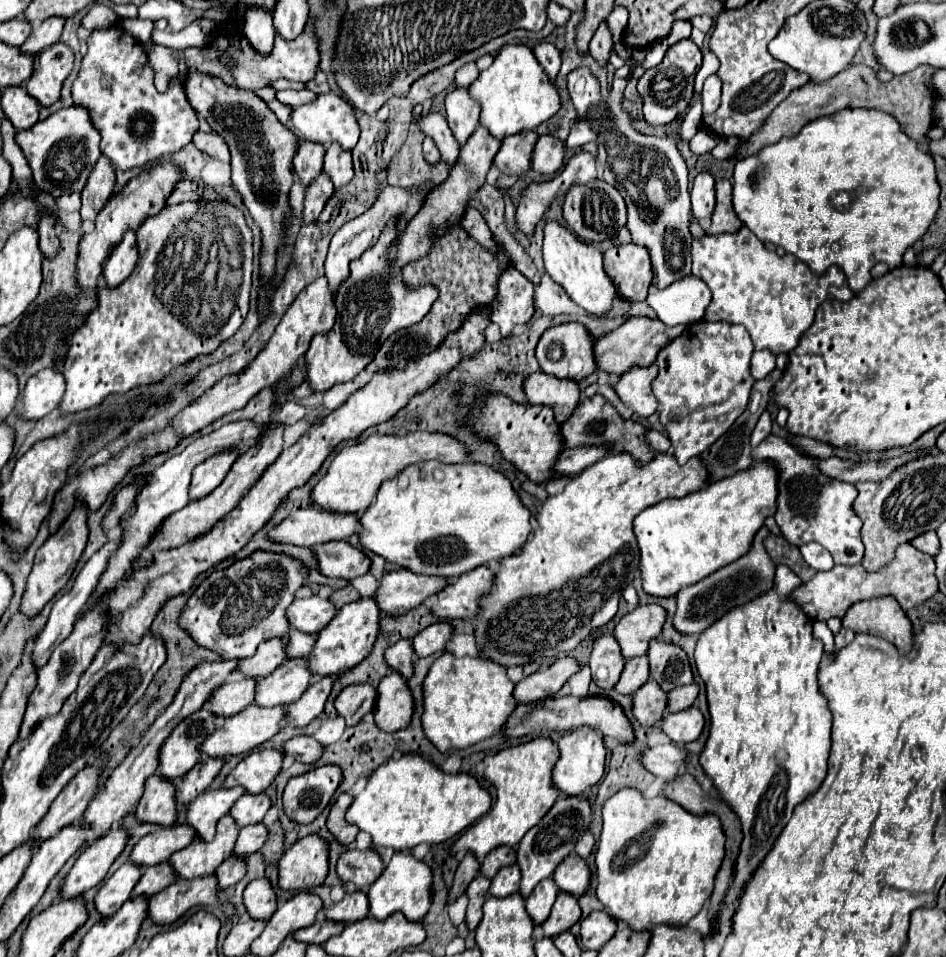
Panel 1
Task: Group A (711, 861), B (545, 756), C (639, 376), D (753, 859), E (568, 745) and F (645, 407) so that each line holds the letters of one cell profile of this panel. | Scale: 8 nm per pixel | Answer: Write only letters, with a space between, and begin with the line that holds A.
A
B
C F
D
E

